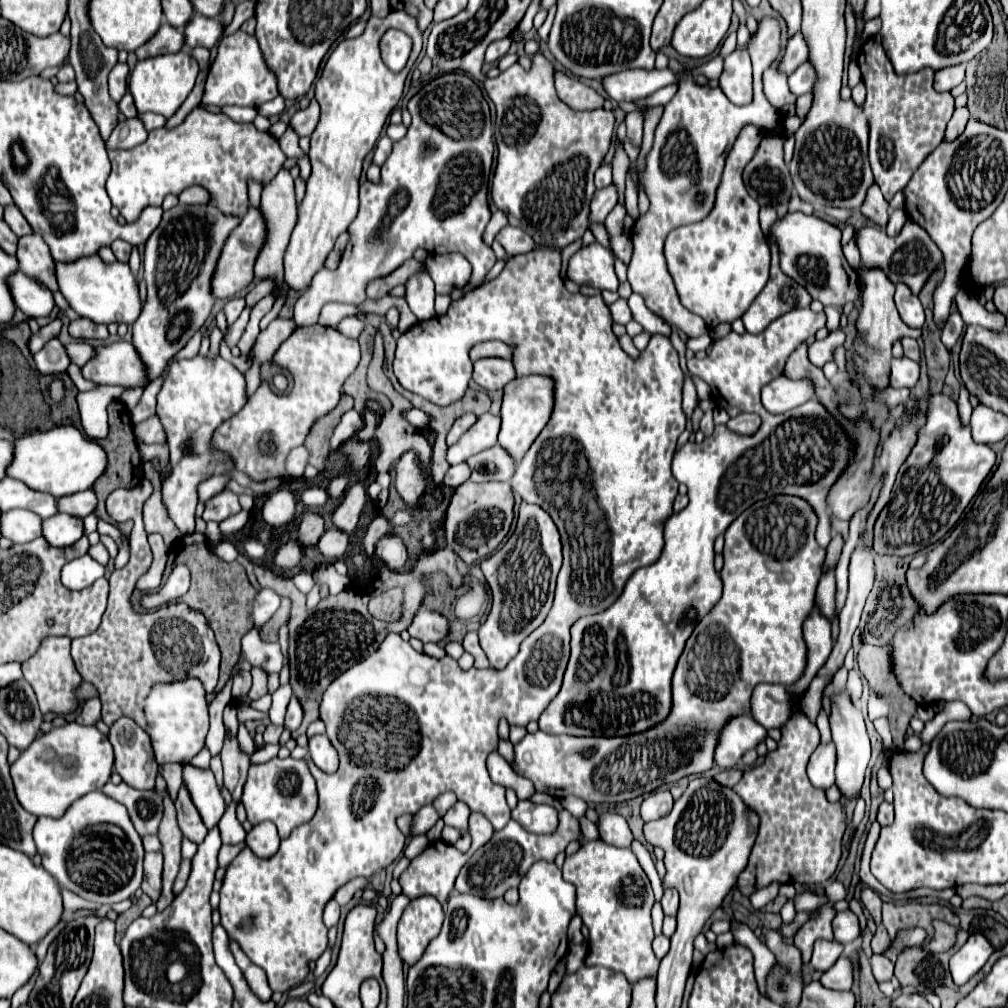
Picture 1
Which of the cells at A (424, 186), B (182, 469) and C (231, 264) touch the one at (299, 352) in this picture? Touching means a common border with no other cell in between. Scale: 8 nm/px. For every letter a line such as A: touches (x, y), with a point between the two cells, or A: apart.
A: touches (307, 325)
B: touches (215, 430)
C: apart

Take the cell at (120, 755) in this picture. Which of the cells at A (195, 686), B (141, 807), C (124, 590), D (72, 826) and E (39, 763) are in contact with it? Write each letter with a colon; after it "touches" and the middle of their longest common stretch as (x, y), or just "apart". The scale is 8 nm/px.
A: touches (152, 748)
B: touches (136, 787)
C: touches (131, 719)
D: apart
E: touches (112, 751)

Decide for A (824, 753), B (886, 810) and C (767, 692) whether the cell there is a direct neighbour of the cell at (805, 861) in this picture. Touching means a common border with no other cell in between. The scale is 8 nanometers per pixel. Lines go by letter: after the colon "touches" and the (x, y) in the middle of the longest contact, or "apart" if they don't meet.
A: touches (807, 774)
B: apart
C: touches (789, 716)

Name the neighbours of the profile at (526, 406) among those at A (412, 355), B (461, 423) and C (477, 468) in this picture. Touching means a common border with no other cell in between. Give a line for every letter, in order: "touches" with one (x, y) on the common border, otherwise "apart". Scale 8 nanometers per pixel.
A: touches (551, 408)
B: apart
C: touches (508, 452)

